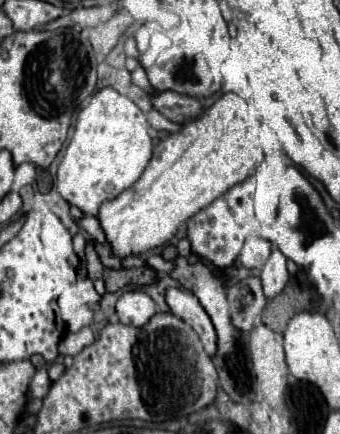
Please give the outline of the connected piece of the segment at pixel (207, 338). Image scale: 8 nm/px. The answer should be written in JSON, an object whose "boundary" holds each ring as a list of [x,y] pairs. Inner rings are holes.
{"boundary":[[[169,288],[165,298],[167,298],[171,312],[179,316],[183,322],[187,322],[197,332],[197,336],[201,338],[205,346],[205,352],[213,358],[217,354],[217,332],[213,328],[209,314],[199,304],[199,300],[193,294],[177,290],[177,288]]]}

